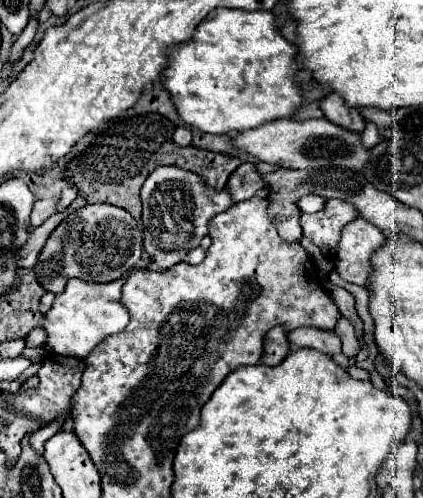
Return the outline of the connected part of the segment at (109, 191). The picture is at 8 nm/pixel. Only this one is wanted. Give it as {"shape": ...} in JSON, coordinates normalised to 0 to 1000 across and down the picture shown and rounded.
{"shape":[[[381,229],[314,233],[253,245],[239,261],[225,265],[215,293],[158,333],[158,357],[187,373],[187,390],[206,398],[210,410],[248,406],[305,422],[319,442],[333,438],[333,394],[329,382],[362,337],[381,329],[409,329],[418,337],[461,345],[499,369],[499,378],[527,378],[546,345],[570,329],[565,317],[541,309],[518,309],[461,293],[418,293],[409,285],[414,253]]]}

